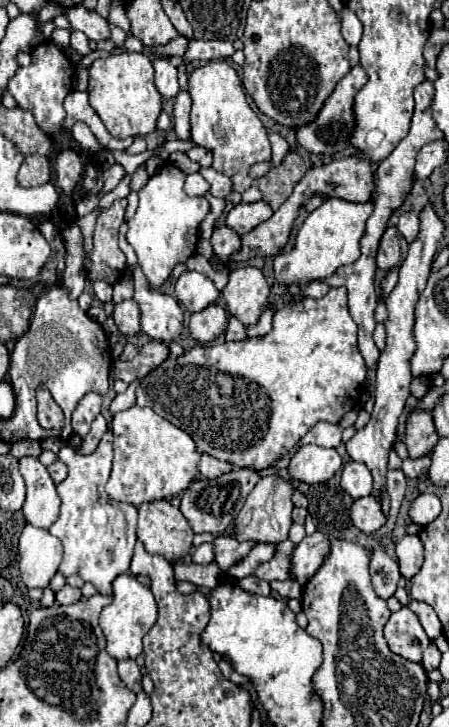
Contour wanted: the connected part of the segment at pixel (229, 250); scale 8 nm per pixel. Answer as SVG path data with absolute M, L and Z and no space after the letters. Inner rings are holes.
M215 225L209 241L213 245L213 255L221 265L227 263L227 259L241 247L241 237L227 225Z

